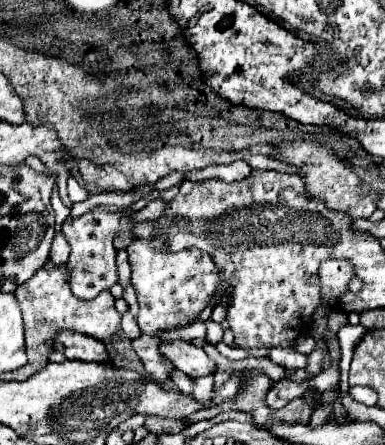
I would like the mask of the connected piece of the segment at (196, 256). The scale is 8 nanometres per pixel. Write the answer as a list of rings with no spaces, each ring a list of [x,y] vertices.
[[[163,239],[153,241],[131,241],[127,247],[129,265],[131,265],[131,285],[137,293],[139,301],[139,327],[141,337],[135,339],[133,351],[145,365],[145,371],[159,383],[169,383],[169,367],[167,359],[159,355],[161,341],[155,337],[157,331],[187,327],[197,321],[199,313],[209,305],[211,295],[215,295],[215,283],[219,279],[219,271],[213,259],[199,249],[183,249],[181,253],[169,253],[163,247]]]

